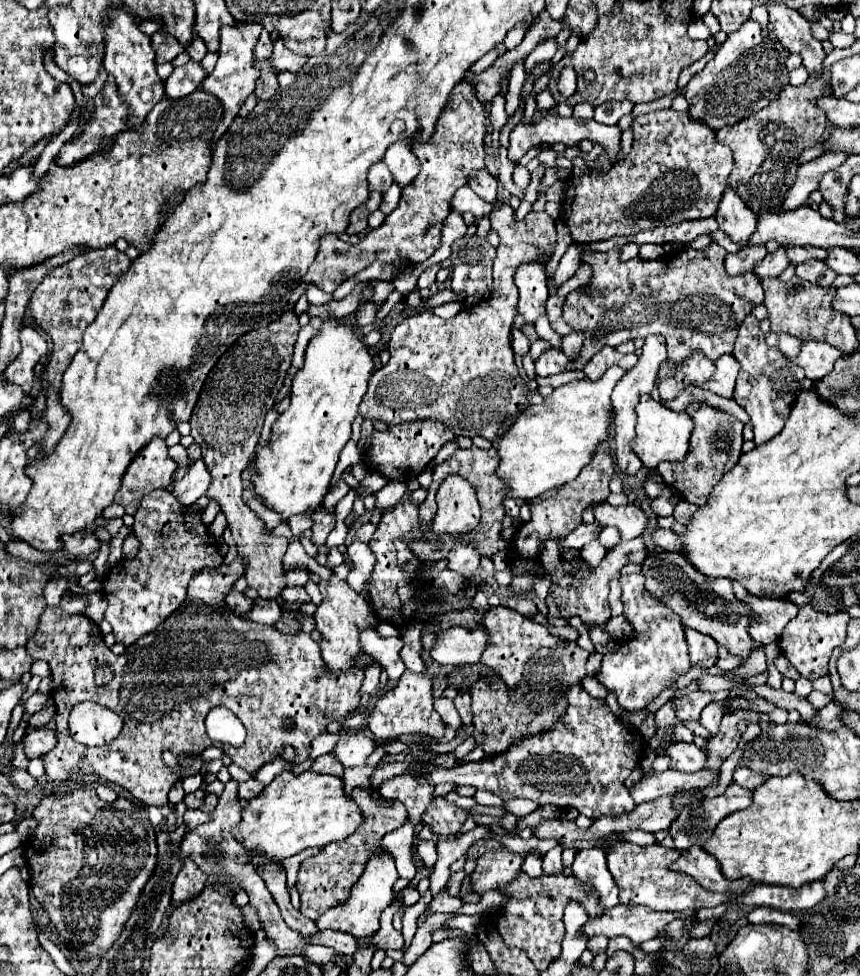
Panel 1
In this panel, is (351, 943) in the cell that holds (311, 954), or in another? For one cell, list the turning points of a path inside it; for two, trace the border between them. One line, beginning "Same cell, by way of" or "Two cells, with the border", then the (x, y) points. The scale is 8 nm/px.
Two cells, with the border (312, 941), (314, 944), (321, 944), (322, 946), (332, 947), (333, 949), (335, 949), (335, 951), (338, 951), (339, 954), (341, 954)

